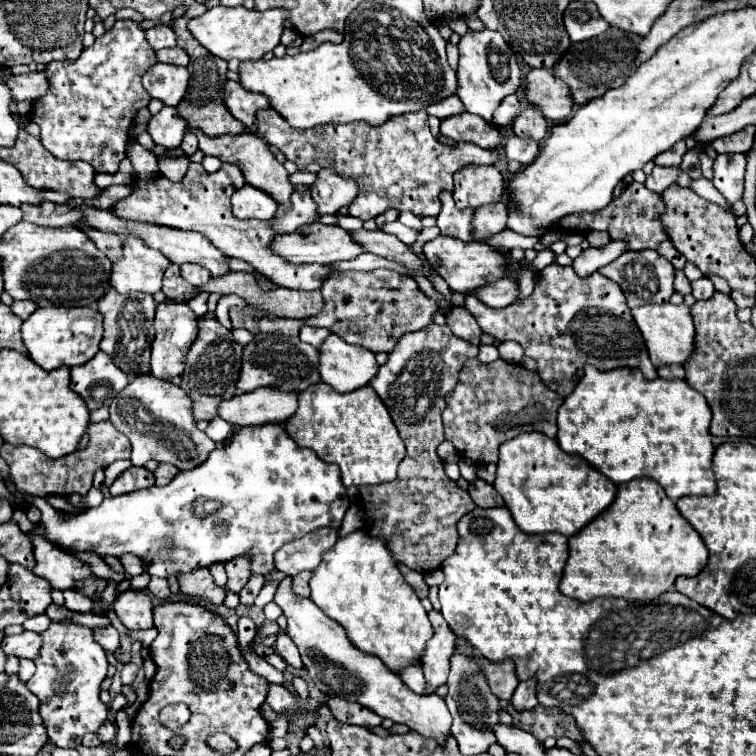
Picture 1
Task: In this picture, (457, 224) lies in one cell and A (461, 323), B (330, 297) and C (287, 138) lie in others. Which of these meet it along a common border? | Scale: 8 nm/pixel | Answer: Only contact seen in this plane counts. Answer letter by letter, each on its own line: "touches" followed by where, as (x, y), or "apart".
A: apart
B: apart
C: touches (440, 200)

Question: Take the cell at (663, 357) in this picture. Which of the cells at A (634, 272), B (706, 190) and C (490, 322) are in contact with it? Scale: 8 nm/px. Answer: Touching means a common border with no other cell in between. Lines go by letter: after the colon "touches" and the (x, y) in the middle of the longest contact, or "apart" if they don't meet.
A: touches (650, 303)
B: apart
C: touches (643, 339)

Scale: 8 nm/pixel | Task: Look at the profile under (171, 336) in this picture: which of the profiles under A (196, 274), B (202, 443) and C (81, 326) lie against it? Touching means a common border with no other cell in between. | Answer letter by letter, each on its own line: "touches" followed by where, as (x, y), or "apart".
A: apart
B: touches (158, 377)
C: apart

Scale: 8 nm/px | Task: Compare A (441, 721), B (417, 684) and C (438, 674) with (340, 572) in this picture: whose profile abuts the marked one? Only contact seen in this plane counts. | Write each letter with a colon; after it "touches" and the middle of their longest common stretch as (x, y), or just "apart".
A: touches (349, 639)
B: touches (408, 666)
C: touches (429, 639)

